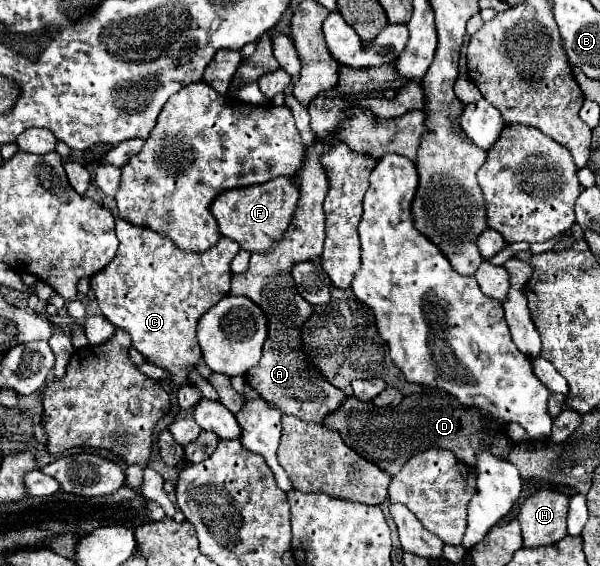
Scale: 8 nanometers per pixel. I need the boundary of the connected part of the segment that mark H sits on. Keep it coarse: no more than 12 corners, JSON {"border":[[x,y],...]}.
{"border":[[542,489],[518,511],[524,547],[564,539],[568,497]]}

